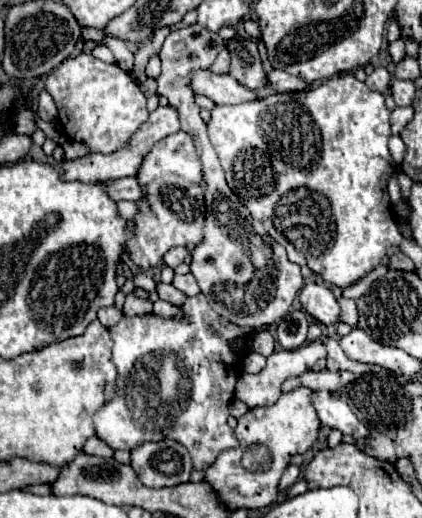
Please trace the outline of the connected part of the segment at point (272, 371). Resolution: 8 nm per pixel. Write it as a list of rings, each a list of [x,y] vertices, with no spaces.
[[[310,342],[300,346],[298,350],[292,352],[274,352],[272,356],[268,356],[268,362],[264,366],[264,370],[260,374],[242,374],[236,382],[236,396],[240,396],[240,400],[248,406],[248,408],[256,408],[256,406],[272,406],[278,398],[280,398],[280,384],[284,380],[296,377],[306,370],[310,370],[320,358],[326,358],[326,346],[320,342]]]

